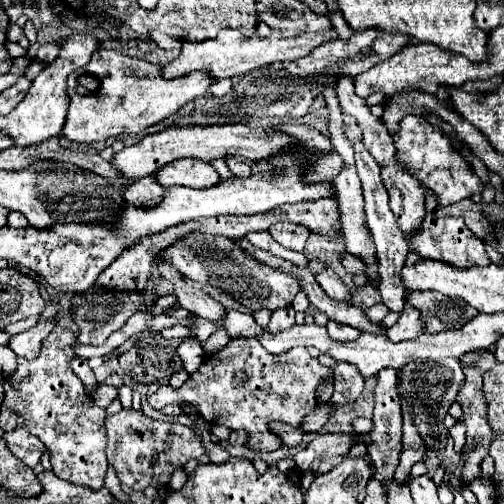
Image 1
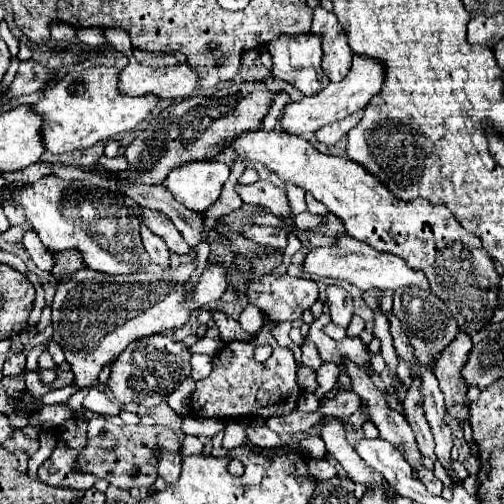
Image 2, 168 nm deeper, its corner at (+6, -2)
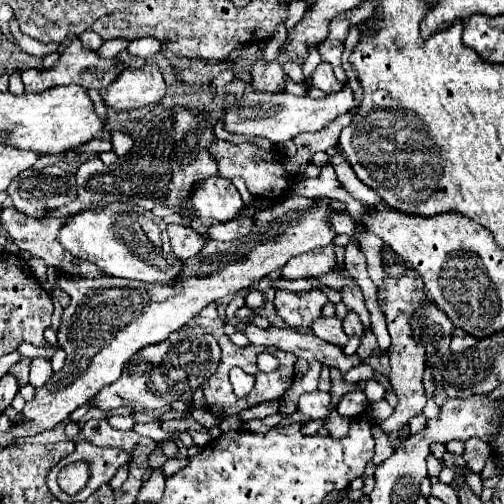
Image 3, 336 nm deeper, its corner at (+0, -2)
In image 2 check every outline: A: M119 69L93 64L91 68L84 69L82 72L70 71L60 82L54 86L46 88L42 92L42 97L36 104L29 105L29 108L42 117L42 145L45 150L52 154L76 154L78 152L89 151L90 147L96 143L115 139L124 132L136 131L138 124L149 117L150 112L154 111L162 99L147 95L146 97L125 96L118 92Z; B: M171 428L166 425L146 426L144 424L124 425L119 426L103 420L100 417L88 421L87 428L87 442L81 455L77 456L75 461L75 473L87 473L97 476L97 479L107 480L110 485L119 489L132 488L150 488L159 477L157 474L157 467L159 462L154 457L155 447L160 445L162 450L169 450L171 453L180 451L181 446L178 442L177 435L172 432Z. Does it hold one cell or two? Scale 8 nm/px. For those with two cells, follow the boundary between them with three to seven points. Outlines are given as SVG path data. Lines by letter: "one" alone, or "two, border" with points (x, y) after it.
A: one
B: one

